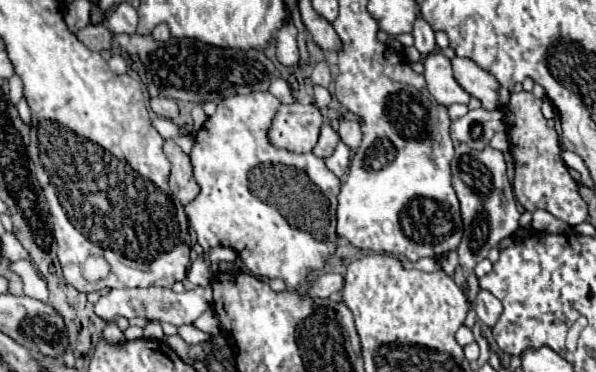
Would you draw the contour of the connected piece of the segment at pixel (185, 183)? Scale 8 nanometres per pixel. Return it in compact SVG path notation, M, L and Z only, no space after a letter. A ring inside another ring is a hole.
M172 139L164 143L164 153L172 163L170 189L182 205L188 205L198 195L198 181L194 181L192 175L192 161Z

